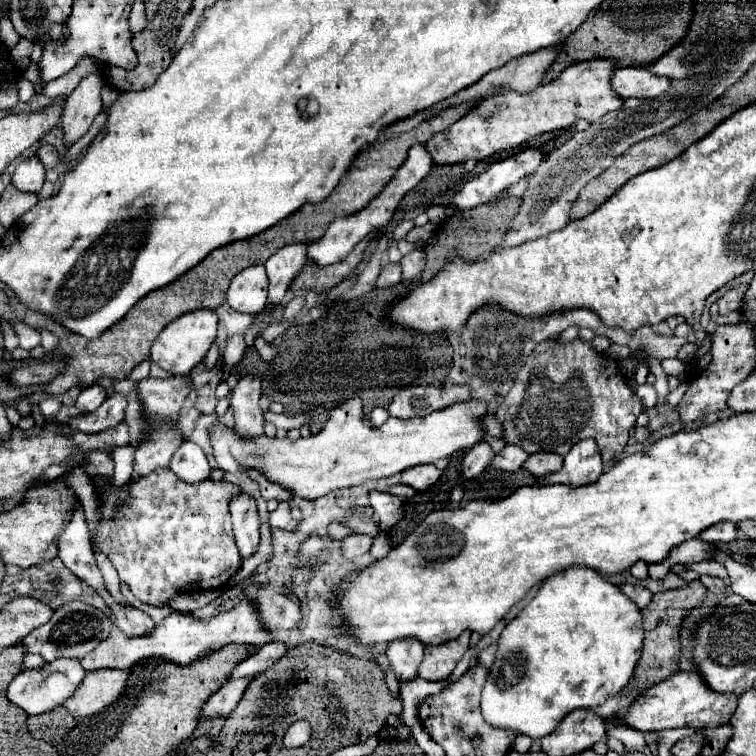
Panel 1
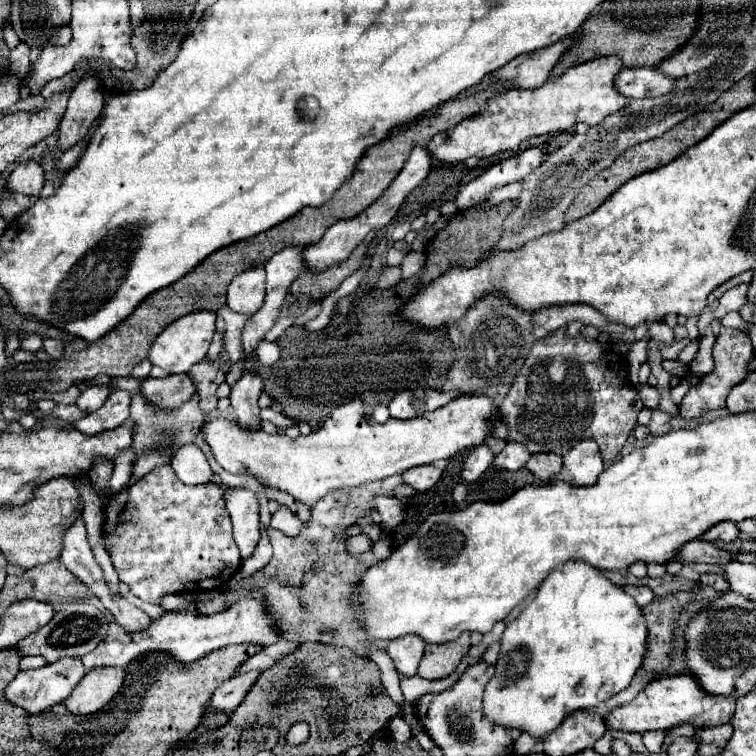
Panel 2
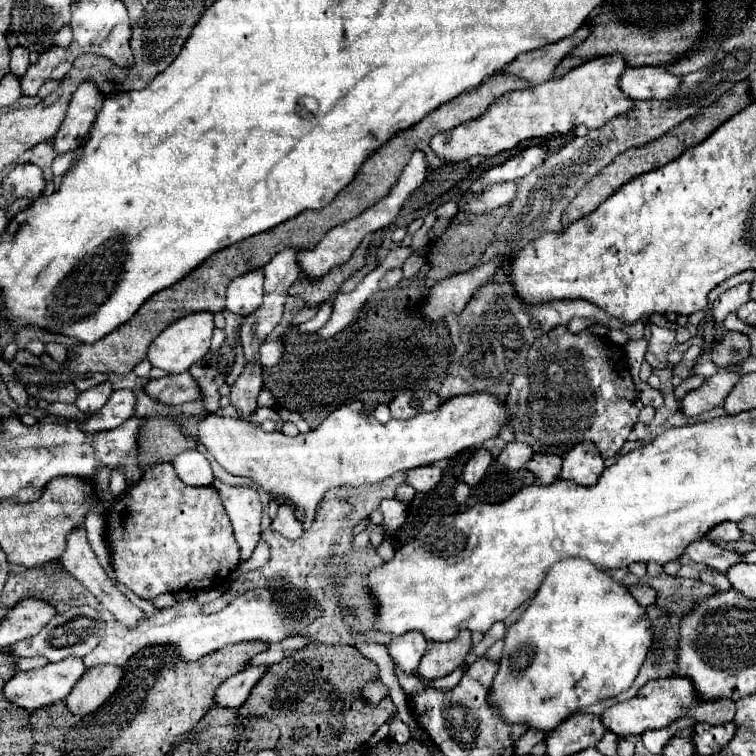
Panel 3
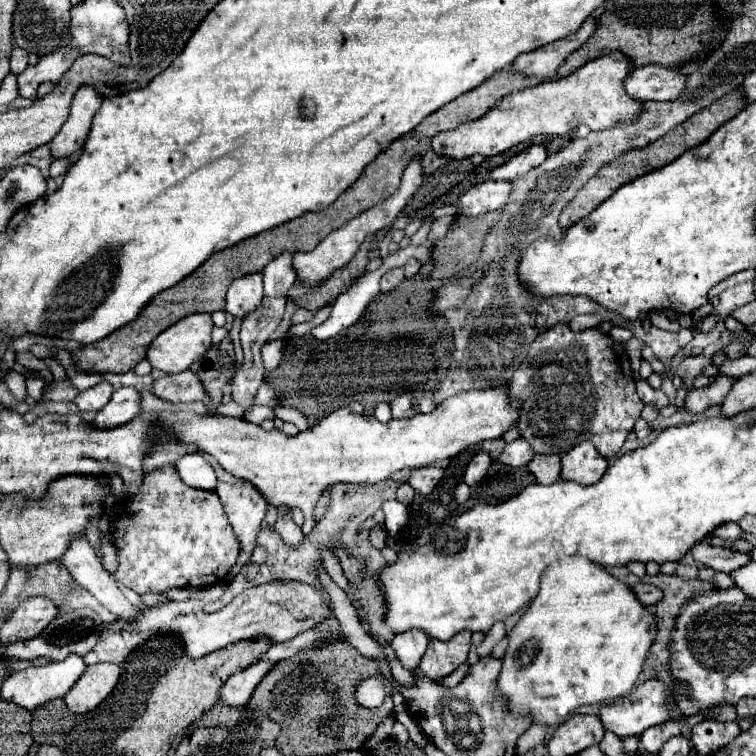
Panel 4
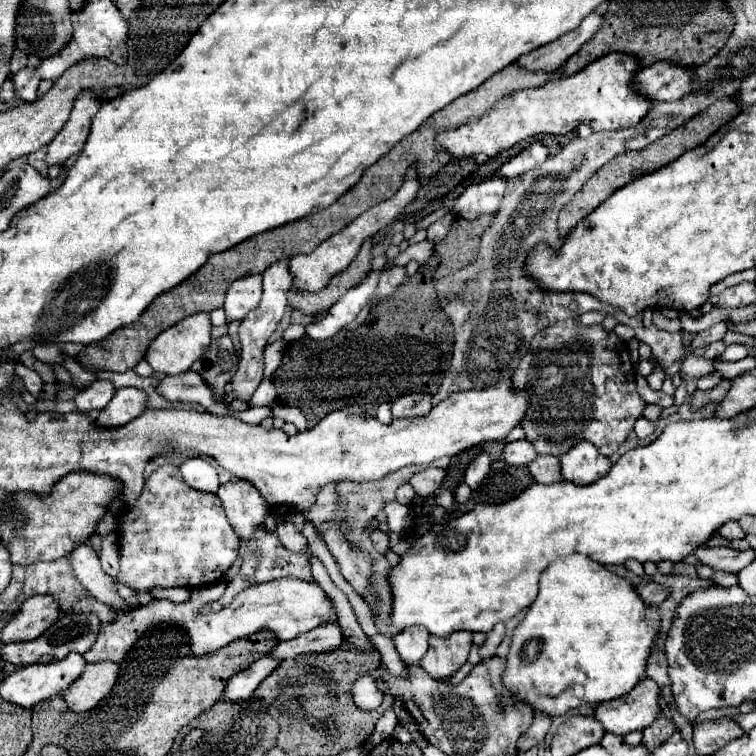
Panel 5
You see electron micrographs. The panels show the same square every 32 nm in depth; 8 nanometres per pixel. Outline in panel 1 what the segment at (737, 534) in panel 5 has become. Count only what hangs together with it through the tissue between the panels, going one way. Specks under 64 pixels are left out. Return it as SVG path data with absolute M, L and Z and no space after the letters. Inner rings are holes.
M718 522L698 534L700 540L716 544L716 542L730 542L736 538L736 524L732 522Z

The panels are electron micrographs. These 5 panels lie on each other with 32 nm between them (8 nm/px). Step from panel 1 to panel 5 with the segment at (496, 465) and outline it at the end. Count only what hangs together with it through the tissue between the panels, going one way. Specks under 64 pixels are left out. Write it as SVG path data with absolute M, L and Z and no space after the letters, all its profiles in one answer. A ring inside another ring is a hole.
M516 440L516 442L508 442L504 446L502 452L502 460L512 464L512 466L526 466L528 462L532 462L532 458L536 458L536 450L528 440Z

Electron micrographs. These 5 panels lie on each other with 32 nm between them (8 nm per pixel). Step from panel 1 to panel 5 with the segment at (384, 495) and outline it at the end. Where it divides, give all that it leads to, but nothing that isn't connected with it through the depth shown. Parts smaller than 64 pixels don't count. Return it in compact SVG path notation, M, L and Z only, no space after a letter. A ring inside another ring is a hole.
M394 500L384 506L384 512L390 532L406 532L412 526L412 512L408 506Z

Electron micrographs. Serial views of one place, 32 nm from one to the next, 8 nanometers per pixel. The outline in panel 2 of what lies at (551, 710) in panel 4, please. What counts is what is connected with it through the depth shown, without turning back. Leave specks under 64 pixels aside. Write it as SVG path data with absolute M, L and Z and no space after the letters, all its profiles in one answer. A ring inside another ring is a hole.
M568 562L552 570L540 584L536 598L506 626L500 644L494 676L484 690L484 716L498 726L516 728L534 738L544 738L574 710L594 708L632 682L646 646L644 616L640 606L636 606L636 602L632 602L632 598L628 598L628 594L612 584L600 570L582 562Z

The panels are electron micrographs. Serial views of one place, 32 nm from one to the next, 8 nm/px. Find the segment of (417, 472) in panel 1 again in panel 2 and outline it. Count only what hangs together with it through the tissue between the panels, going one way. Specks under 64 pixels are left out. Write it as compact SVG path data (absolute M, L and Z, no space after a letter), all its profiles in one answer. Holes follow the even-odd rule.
M426 464L426 466L416 466L416 468L406 470L402 474L402 482L412 486L418 492L426 492L440 480L440 476L442 476L442 470L438 470L432 464Z

